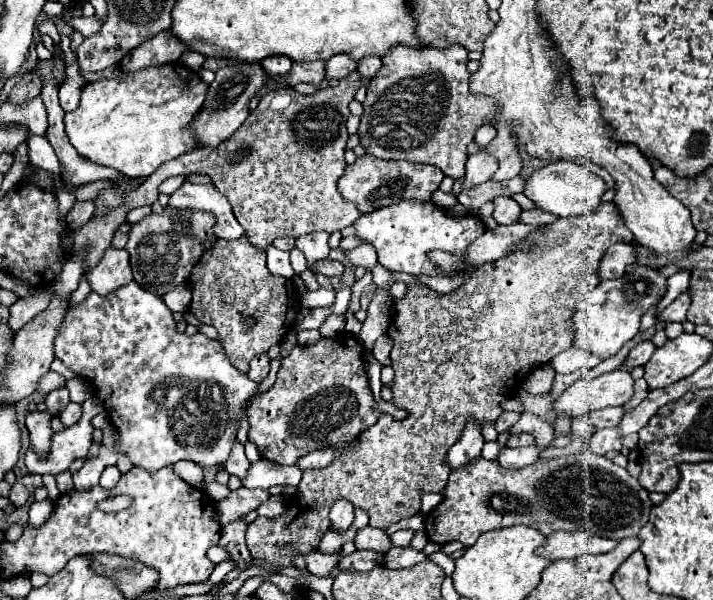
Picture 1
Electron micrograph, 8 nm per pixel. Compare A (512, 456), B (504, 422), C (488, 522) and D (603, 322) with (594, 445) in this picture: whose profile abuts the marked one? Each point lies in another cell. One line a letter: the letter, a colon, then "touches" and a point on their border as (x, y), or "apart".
A: apart
B: apart
C: touches (595, 453)
D: apart

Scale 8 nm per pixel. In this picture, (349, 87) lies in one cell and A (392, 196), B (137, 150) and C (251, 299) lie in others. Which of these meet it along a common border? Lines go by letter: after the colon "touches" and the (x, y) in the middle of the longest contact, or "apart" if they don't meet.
A: touches (343, 195)
B: touches (169, 159)
C: touches (252, 243)

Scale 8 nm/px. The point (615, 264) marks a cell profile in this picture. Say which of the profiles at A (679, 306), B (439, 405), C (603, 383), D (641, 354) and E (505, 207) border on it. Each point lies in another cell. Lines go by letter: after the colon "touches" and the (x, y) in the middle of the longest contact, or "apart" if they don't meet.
A: apart
B: touches (605, 252)
C: apart
D: apart
E: apart

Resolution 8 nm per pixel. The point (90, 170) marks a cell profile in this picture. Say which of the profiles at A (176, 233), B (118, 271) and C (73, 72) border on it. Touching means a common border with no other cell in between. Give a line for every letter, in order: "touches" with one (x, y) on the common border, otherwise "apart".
A: apart
B: apart
C: touches (58, 99)

